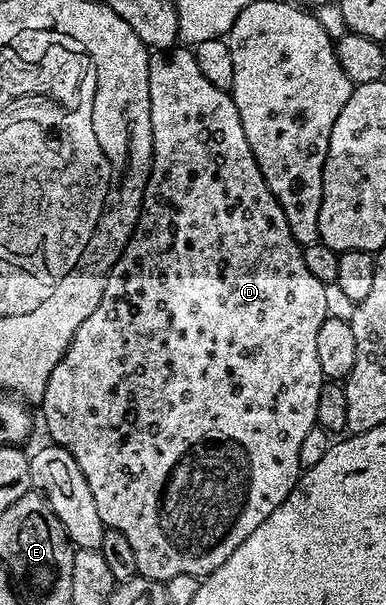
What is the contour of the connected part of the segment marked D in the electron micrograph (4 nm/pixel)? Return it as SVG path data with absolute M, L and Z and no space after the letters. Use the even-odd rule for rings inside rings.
M184 45L167 47L165 51L153 50L148 56L148 76L150 77L150 129L152 130L152 172L148 174L148 184L144 190L144 200L140 206L140 216L136 222L136 227L132 235L128 238L128 243L124 247L124 252L118 257L116 264L110 269L110 273L104 281L102 289L102 301L98 301L98 309L78 325L78 333L70 341L64 356L54 365L54 371L50 373L50 379L46 381L42 408L44 407L44 423L48 426L48 435L53 444L58 447L64 447L78 461L78 469L82 469L82 477L86 477L86 485L90 485L90 493L94 497L94 505L98 509L98 517L102 517L105 528L109 531L122 533L126 541L130 541L130 549L134 549L134 561L136 562L137 572L143 578L155 579L157 581L167 581L170 577L178 577L178 573L190 573L197 577L209 575L218 565L282 505L282 501L294 489L296 480L302 474L300 466L300 450L302 449L302 440L310 429L317 426L316 414L318 413L318 393L322 385L326 382L322 373L322 365L318 365L318 329L322 327L322 321L329 318L328 311L328 291L329 288L318 277L313 277L306 270L306 261L301 244L297 243L294 233L290 233L290 225L286 225L286 213L282 213L282 205L270 193L262 173L258 169L258 161L254 161L254 153L250 149L250 141L246 141L246 133L242 129L242 121L238 117L238 109L234 105L229 92L218 89L202 77L202 69L198 69L195 50L189 49Z

